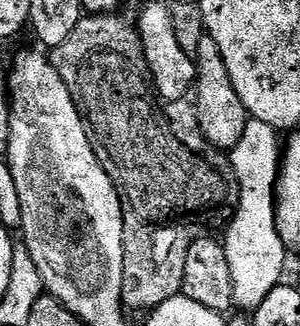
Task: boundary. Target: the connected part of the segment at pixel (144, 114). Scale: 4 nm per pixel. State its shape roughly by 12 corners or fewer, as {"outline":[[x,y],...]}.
{"outline":[[101,16],[52,47],[124,224],[122,305],[180,295],[233,190],[157,130]]}

